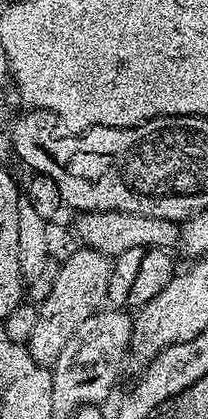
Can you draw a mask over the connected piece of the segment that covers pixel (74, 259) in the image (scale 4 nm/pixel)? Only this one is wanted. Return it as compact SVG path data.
M83 246L75 249L69 259L62 261L58 268L60 269L54 273L52 288L47 298L38 305L35 325L25 343L32 360L37 365L48 368L58 360L71 334L87 317L93 315L95 310L92 304L96 296L111 286L110 261L90 248Z

